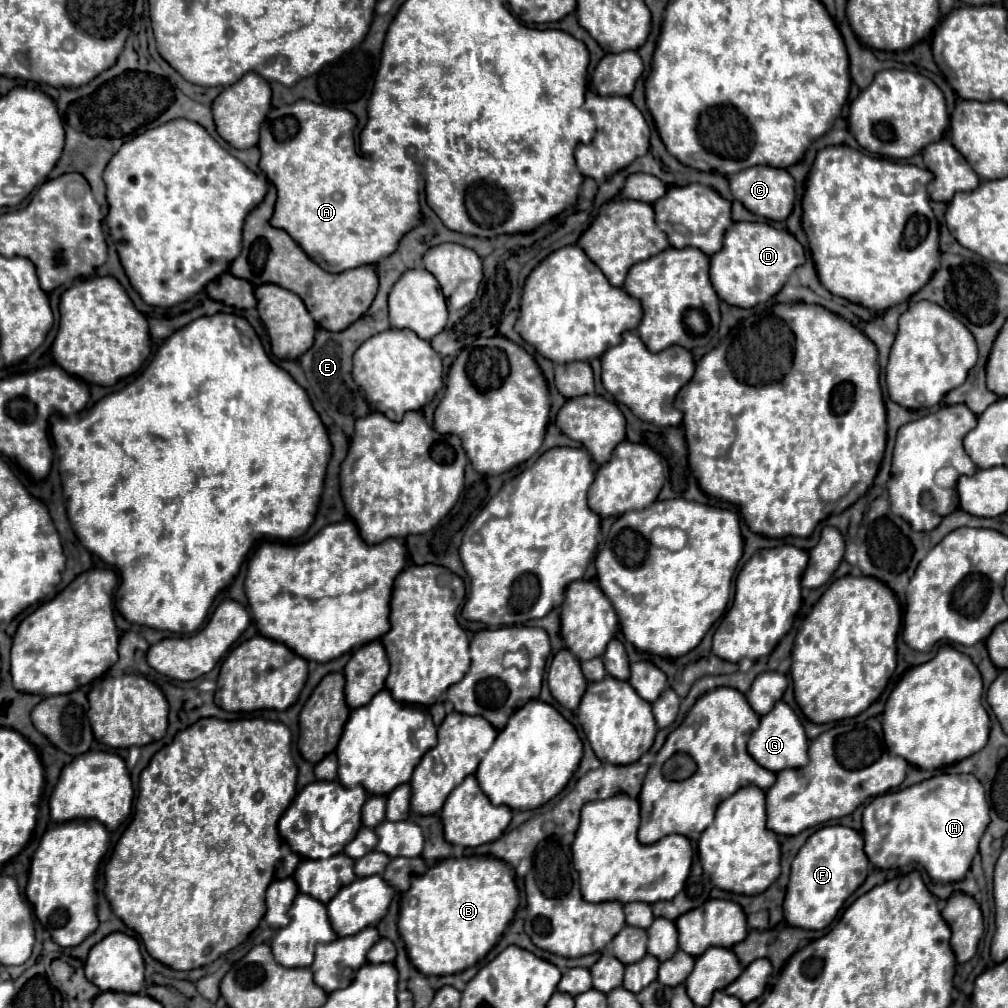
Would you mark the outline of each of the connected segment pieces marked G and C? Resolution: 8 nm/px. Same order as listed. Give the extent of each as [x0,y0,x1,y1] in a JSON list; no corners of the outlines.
[[748,701,809,773],[730,165,794,221]]

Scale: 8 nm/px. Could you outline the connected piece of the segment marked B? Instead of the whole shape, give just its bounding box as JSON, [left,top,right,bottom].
[398,857,518,975]

